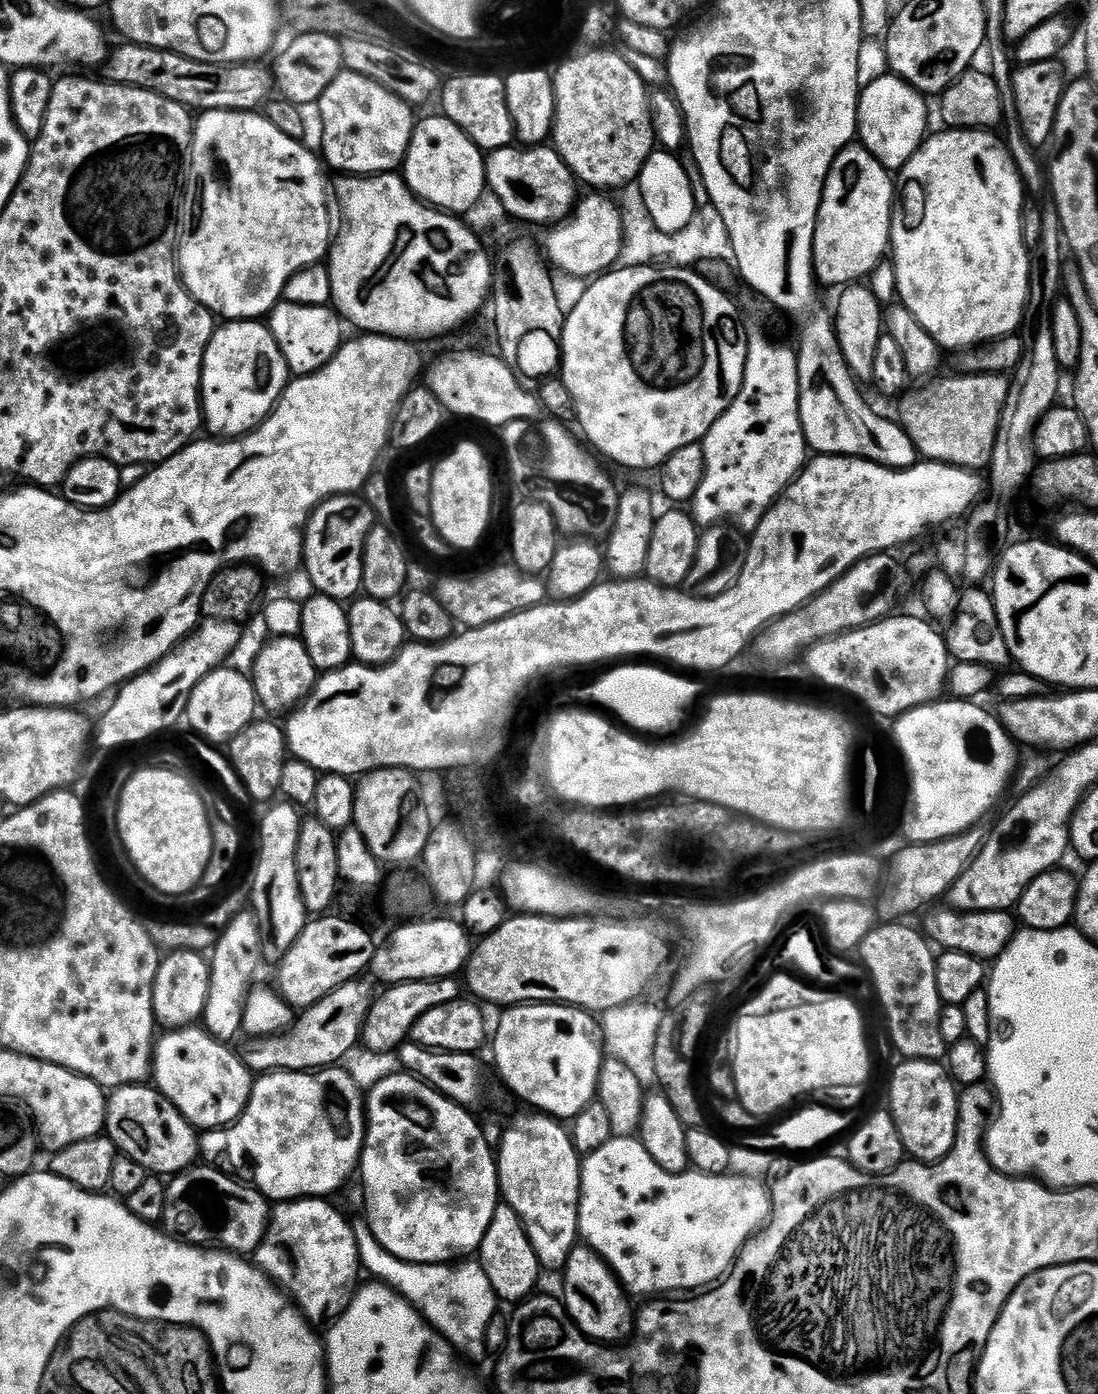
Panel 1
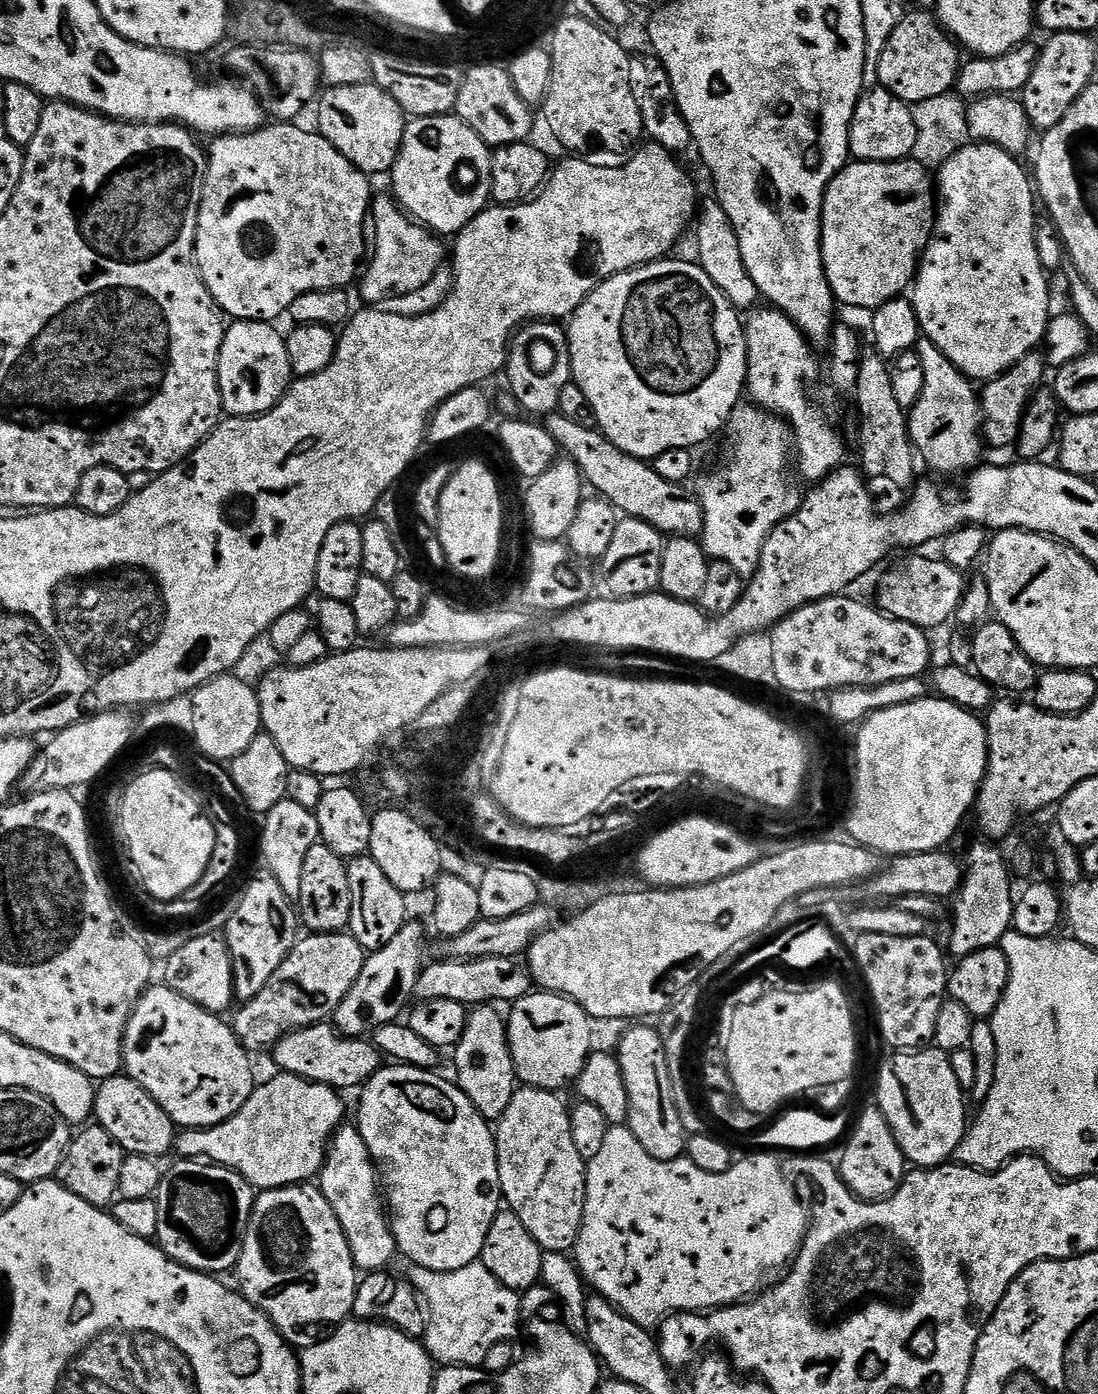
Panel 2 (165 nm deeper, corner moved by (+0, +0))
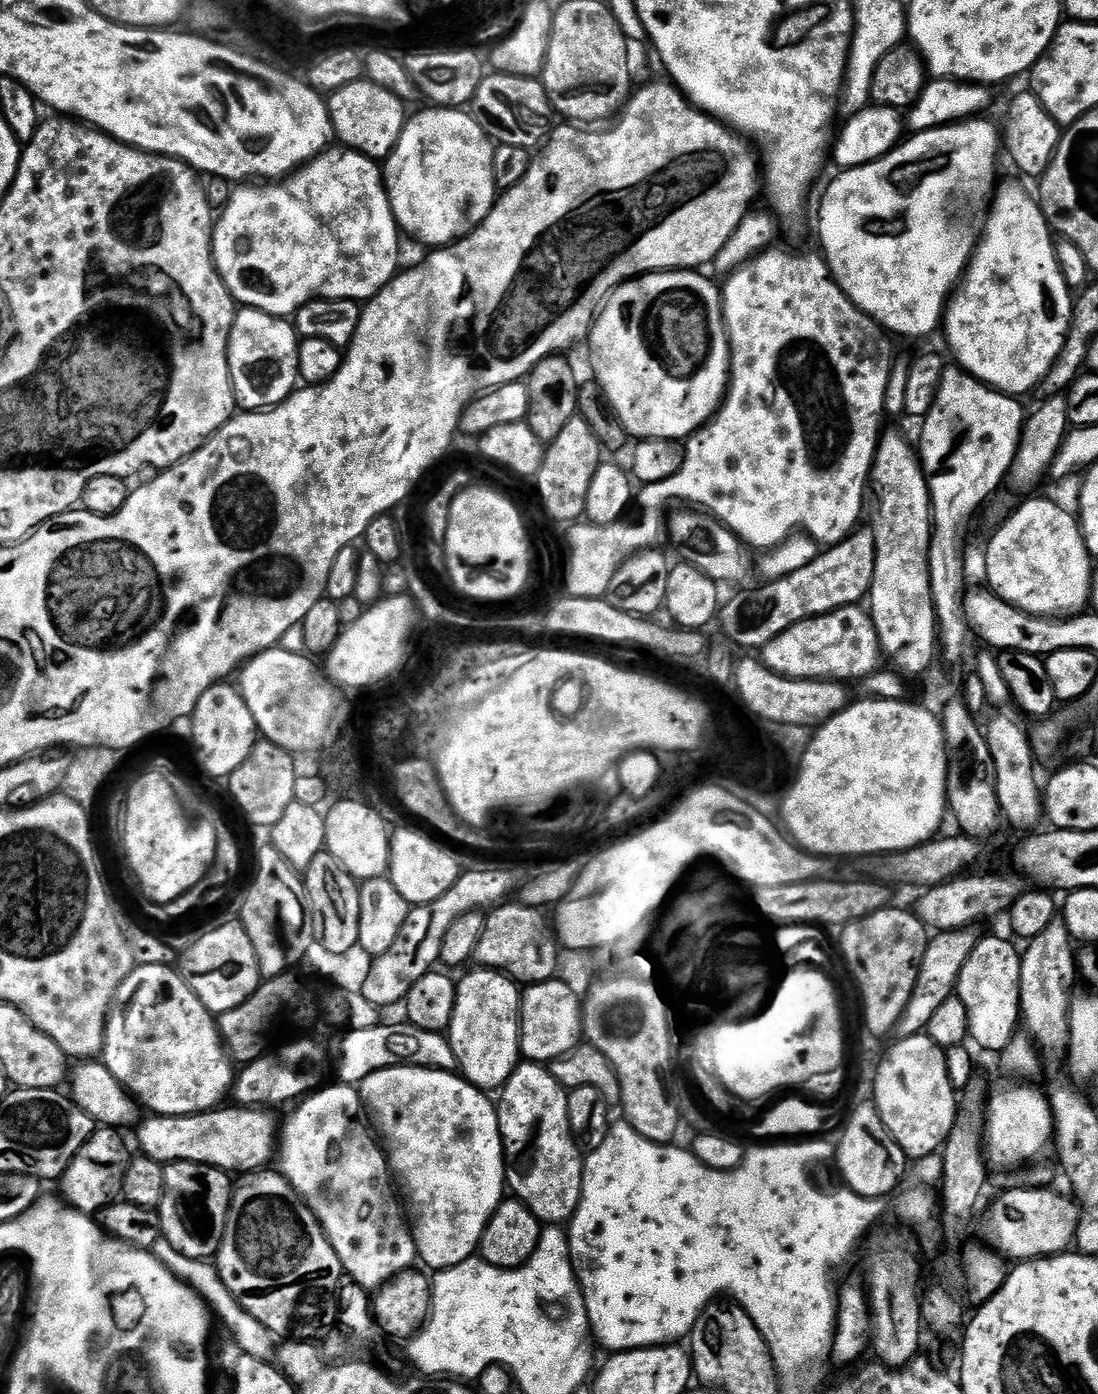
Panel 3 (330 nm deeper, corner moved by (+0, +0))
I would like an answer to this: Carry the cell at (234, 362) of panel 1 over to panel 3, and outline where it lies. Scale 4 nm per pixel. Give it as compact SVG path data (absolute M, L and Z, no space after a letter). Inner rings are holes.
M241 307L228 343L228 365L237 405L245 412L259 412L275 408L297 391L299 349L300 340L291 319Z

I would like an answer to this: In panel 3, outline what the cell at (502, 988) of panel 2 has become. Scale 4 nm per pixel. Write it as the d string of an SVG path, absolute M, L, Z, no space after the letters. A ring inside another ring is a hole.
M506 902L491 909L485 917L473 961L479 967L501 971L526 986L553 979L559 947L551 935L548 937L544 934L540 916L537 909L528 908L519 902Z

